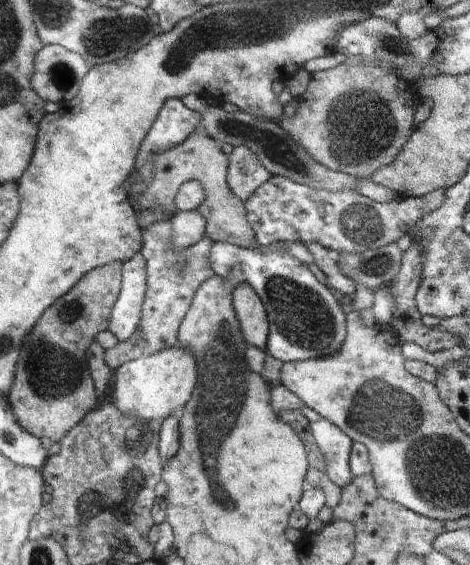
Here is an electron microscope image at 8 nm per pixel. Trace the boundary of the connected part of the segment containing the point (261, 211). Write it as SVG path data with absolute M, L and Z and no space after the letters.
M272 175L247 199L245 209L248 209L249 225L252 226L258 245L267 245L275 241L302 241L304 244L318 243L325 249L338 253L363 253L363 251L374 250L384 245L391 245L401 237L409 235L415 223L423 215L435 209L441 209L443 201L445 201L443 189L432 191L421 197L399 197L391 202L375 202L349 189L338 192L327 191L327 189L317 189L295 183L283 176Z

